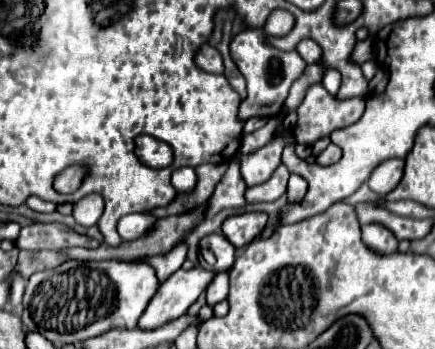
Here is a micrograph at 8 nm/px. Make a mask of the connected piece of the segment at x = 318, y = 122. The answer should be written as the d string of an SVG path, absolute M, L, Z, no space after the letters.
M313 84L303 104L297 108L297 126L293 136L299 144L311 146L315 140L329 136L337 128L345 128L361 118L365 110L363 98L337 100L327 94L323 84Z

